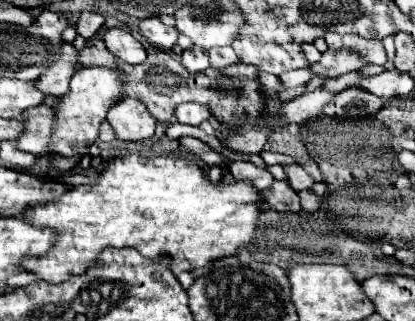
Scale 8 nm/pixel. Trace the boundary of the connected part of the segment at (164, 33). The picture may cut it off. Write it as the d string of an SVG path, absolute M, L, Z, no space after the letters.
M145 18L139 22L139 32L153 44L155 48L172 50L177 44L178 30L175 27L167 26L159 18Z

